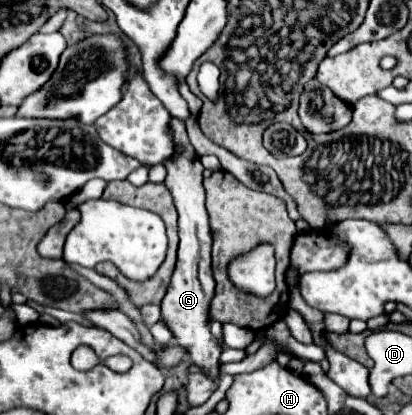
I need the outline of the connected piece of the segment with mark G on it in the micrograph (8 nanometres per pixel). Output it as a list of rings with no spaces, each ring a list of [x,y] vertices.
[[[171,118],[171,136],[173,136],[173,154],[163,162],[167,168],[165,186],[175,198],[178,216],[179,245],[177,251],[177,268],[173,272],[169,290],[161,302],[161,318],[167,322],[167,328],[173,332],[175,342],[187,348],[195,366],[211,378],[219,380],[219,354],[221,348],[213,334],[209,332],[209,302],[213,298],[215,280],[211,274],[211,228],[209,216],[205,210],[205,188],[203,188],[203,166],[195,148],[191,146],[185,124],[181,120]]]

